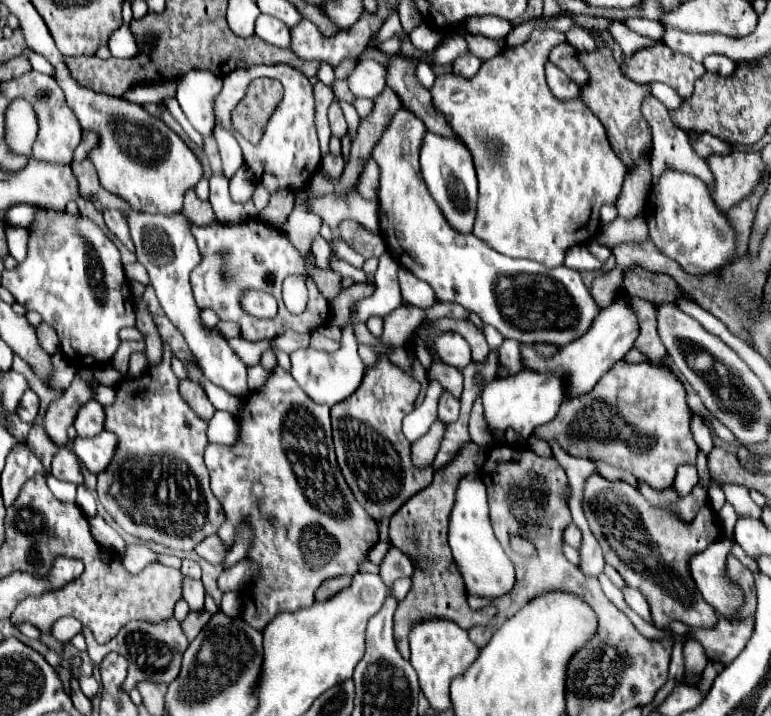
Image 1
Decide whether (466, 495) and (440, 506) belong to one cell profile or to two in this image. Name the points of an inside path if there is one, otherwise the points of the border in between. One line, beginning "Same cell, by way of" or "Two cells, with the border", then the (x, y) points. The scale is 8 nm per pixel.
Two cells, with the border (464, 582), (449, 546), (449, 520), (453, 504), (455, 503), (457, 484), (460, 484), (464, 477), (472, 473), (477, 474)

